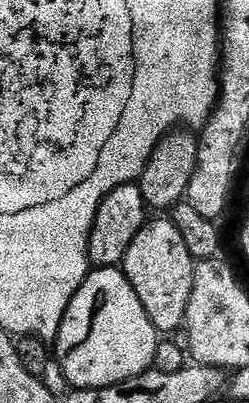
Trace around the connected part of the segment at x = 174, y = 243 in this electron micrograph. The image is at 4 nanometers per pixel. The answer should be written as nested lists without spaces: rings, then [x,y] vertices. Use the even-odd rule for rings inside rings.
[[[170,219],[149,220],[134,237],[134,243],[130,243],[122,262],[123,271],[138,299],[142,299],[142,307],[146,307],[153,327],[161,334],[172,335],[179,325],[181,328],[185,324],[196,266],[186,239],[182,239],[182,231]]]

